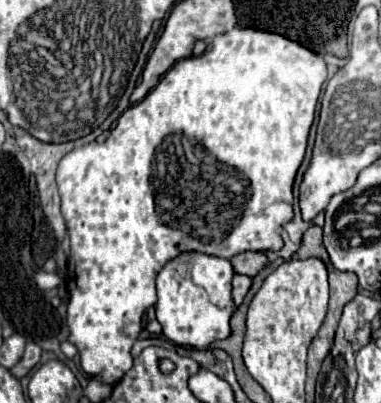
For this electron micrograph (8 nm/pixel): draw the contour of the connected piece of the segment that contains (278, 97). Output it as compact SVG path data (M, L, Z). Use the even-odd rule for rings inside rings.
M233 28L231 32L225 32L225 34L221 34L221 36L215 36L213 42L211 42L211 48L209 48L207 52L203 52L201 56L189 56L189 58L179 60L179 62L161 78L161 82L157 84L157 88L153 88L141 102L133 104L131 108L127 108L127 110L121 114L117 126L111 130L109 138L107 138L103 144L91 142L91 144L83 146L83 148L77 148L77 150L69 152L69 156L65 156L65 158L61 160L61 164L59 164L59 168L57 168L57 186L59 186L59 196L61 196L61 214L63 214L63 220L65 220L65 224L67 224L67 232L69 232L69 240L71 240L71 252L73 252L73 254L69 256L69 266L67 266L67 288L69 288L67 324L69 324L69 332L71 332L71 334L69 334L69 342L77 346L79 356L81 356L81 368L85 370L85 374L89 374L91 378L97 378L97 380L103 382L103 384L117 384L117 382L123 378L123 374L133 366L133 358L131 358L129 350L131 350L131 346L135 344L139 332L143 330L143 324L141 324L141 322L143 322L145 310L157 302L157 294L155 294L155 276L159 274L159 270L161 270L169 260L173 260L173 258L179 256L181 252L203 252L203 254L211 254L211 256L233 258L235 254L241 254L241 252L247 252L247 250L253 250L253 252L267 252L267 250L273 250L273 252L277 252L277 250L283 248L283 240L281 240L281 236L279 236L279 230L281 230L281 226L283 226L285 222L289 222L289 220L293 218L293 180L295 180L295 174L297 174L297 170L299 170L299 166L301 166L301 160L303 160L303 156L305 156L307 138L309 138L309 128L311 128L311 124L313 124L317 98L319 98L319 92L321 92L321 86L323 86L325 78L327 78L327 66L325 66L323 58L321 58L319 54L315 54L315 52L309 52L305 46L301 46L301 44L297 44L297 42L291 42L291 40L285 40L283 36L271 34L271 32L261 32L261 30L253 30L253 28ZM199 210L205 210L205 214L201 214L203 218L199 218L197 222L189 224L185 216L191 214L191 212L199 212Z

